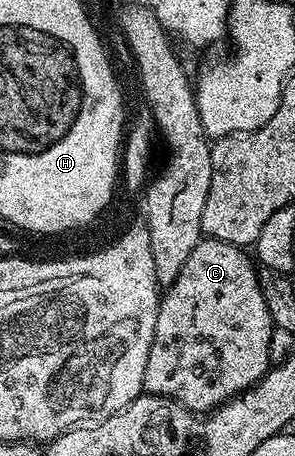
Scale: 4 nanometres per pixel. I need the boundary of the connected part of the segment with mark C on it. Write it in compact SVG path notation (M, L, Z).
M206 237L198 242L197 247L192 251L192 255L188 255L188 259L185 260L184 267L180 267L180 273L176 275L174 282L165 286L164 292L161 294L158 303L158 314L156 315L156 331L152 339L152 347L148 351L148 363L144 366L142 388L147 394L179 401L184 408L190 409L196 414L205 415L217 409L218 406L225 405L226 402L231 401L233 397L238 396L246 389L251 389L253 385L257 385L267 371L272 368L268 347L272 343L274 330L275 326L268 311L268 304L265 303L264 295L261 293L259 270L252 260L251 254L245 248L232 243L218 241L215 237Z

